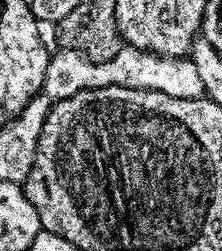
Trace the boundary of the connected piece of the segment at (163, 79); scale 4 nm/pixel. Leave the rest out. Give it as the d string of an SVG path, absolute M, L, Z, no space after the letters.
M123 46L113 58L113 60L105 62L91 62L83 54L77 53L75 50L60 49L48 59L46 68L46 76L43 81L44 95L48 95L48 99L58 100L60 98L68 98L76 95L79 91L92 90L93 88L107 86L123 86L137 88L138 90L151 90L165 93L167 96L176 96L178 99L195 99L204 97L203 80L204 75L199 74L195 63L192 59L182 58L164 58L162 55L151 54L145 50L139 50L135 47Z

